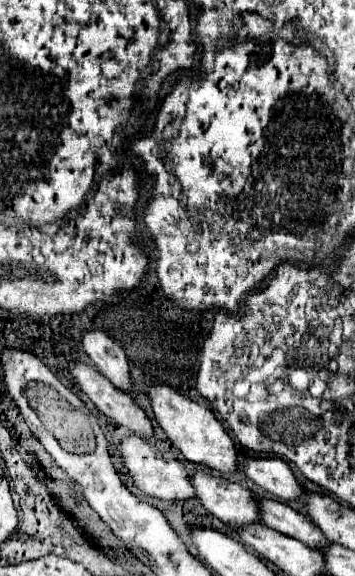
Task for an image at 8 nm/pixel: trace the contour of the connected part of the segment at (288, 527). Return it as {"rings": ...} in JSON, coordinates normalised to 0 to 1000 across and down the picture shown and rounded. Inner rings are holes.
{"rings":[[[741,866],[735,870],[735,905],[808,932],[842,936],[876,953],[915,953],[932,946],[893,911],[882,911],[865,898],[854,898],[848,891],[837,891],[825,880],[803,873]]]}

